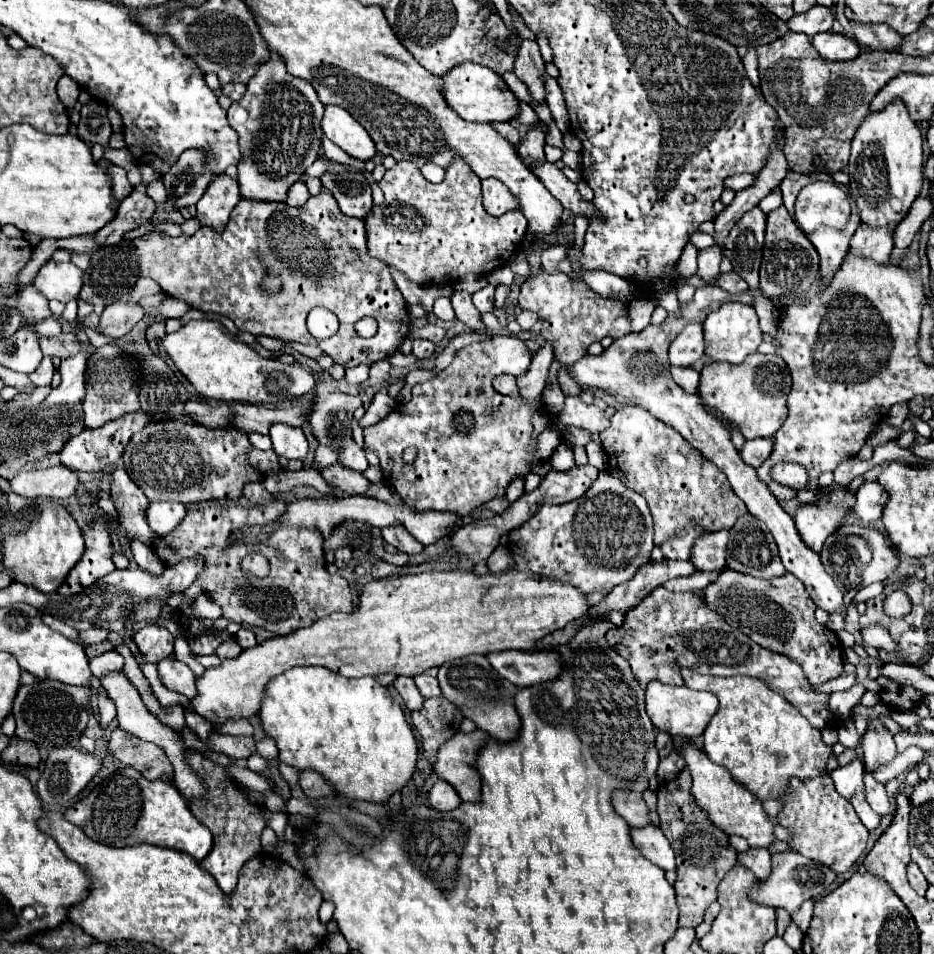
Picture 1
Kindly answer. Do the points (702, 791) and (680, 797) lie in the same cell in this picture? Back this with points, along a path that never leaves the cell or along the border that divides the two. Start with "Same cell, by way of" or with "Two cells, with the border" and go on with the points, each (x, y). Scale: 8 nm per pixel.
Two cells, with the border (685, 767), (690, 771), (690, 776), (692, 777), (690, 794), (692, 794), (698, 806), (709, 818), (709, 821), (729, 835)

